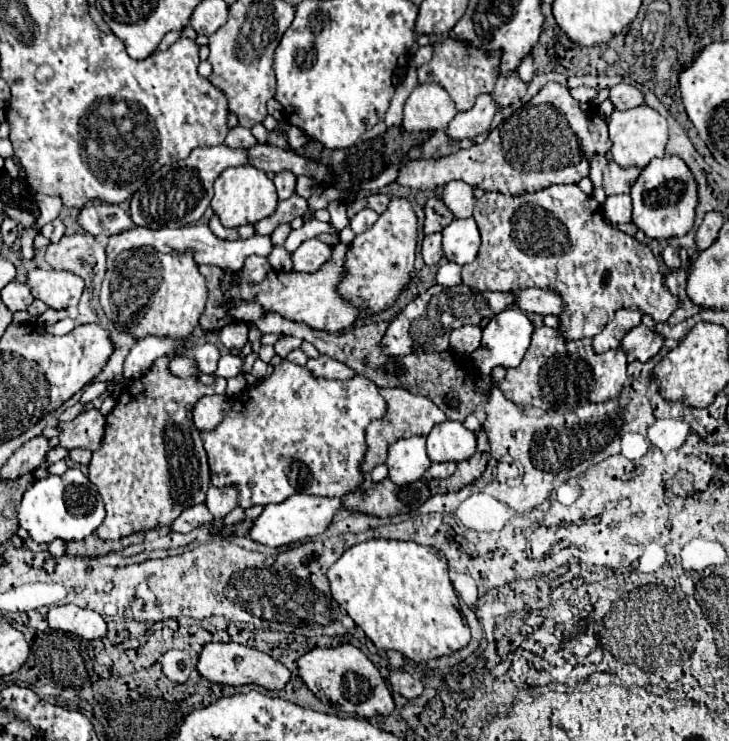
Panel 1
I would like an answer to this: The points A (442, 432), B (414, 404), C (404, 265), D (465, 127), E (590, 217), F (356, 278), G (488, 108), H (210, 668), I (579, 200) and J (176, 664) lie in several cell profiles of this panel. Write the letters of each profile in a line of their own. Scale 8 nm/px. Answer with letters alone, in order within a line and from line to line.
A
B
C F
D G
E I
H
J

